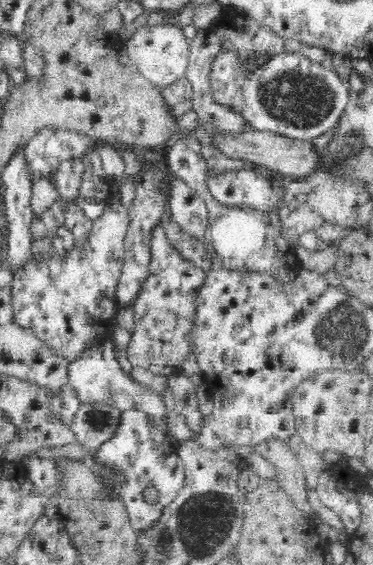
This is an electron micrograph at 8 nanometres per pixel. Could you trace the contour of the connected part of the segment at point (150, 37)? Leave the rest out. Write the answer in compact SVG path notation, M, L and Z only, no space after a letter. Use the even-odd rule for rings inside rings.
M140 26L125 40L125 49L141 75L161 91L185 78L190 58L190 39L186 38L184 30L178 26Z

